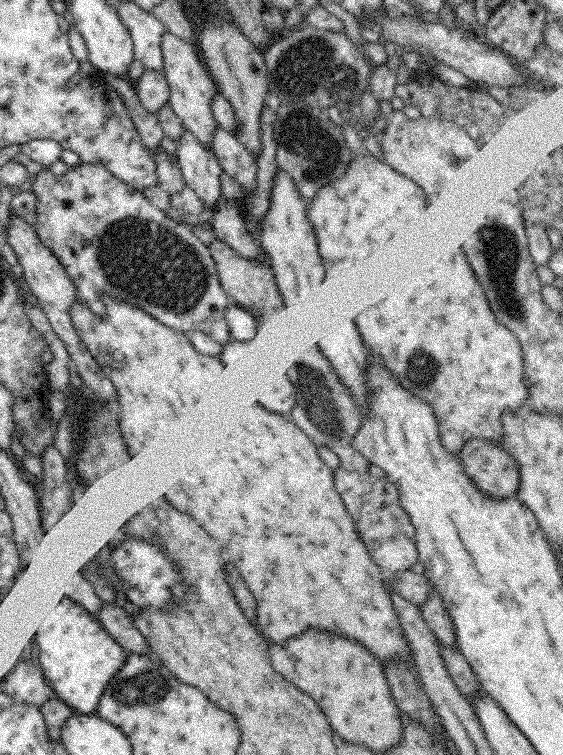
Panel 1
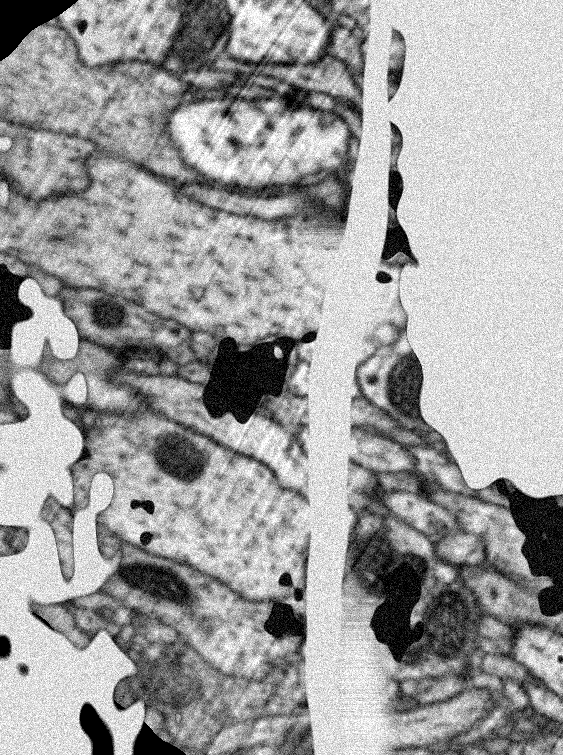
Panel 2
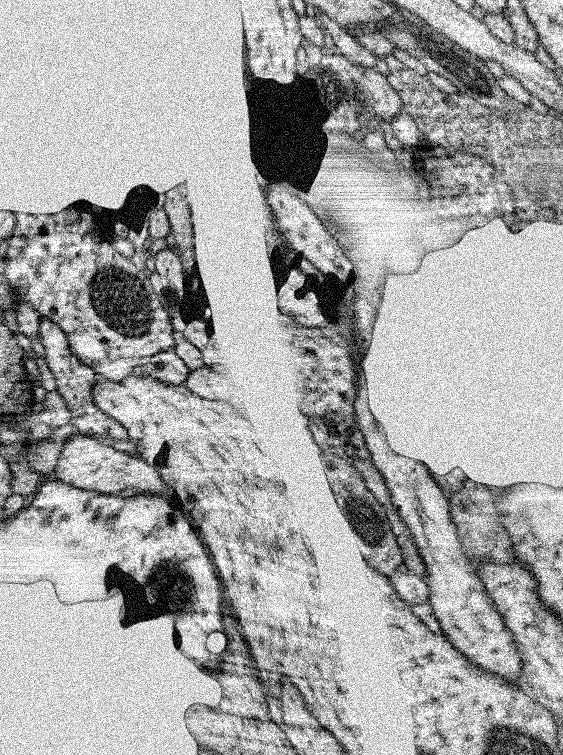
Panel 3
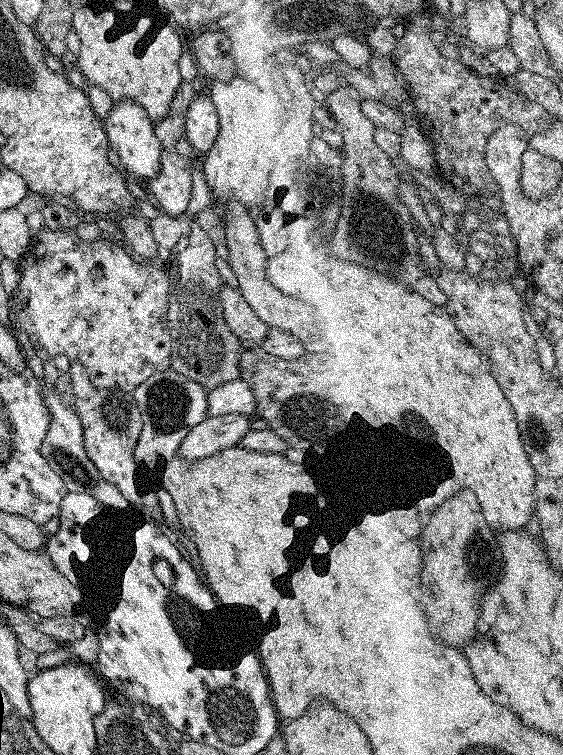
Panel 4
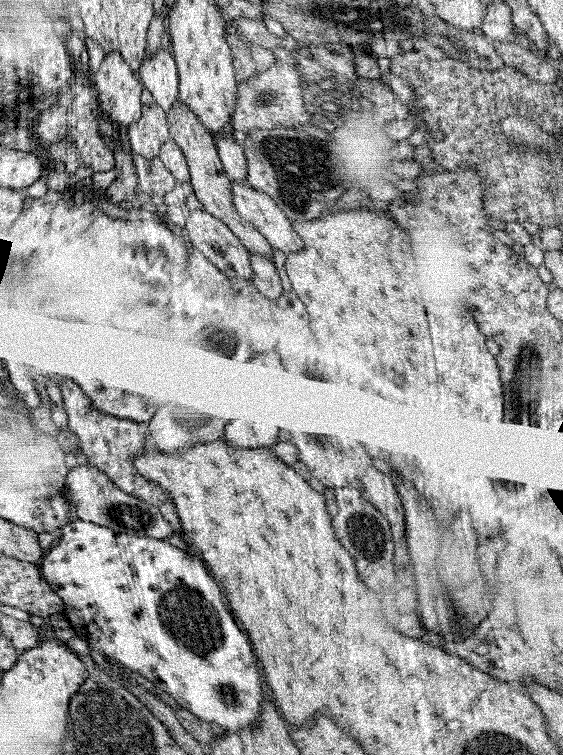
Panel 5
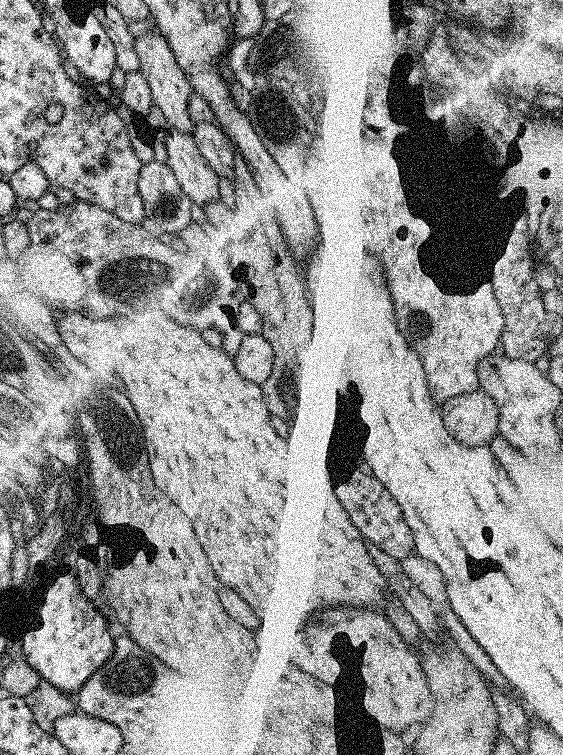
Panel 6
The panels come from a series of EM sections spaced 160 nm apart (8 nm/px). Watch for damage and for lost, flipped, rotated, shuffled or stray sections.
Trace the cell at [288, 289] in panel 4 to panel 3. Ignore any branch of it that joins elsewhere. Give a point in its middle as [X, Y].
[301, 228]

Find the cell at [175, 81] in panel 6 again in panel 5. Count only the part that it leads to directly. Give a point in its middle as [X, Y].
[209, 181]

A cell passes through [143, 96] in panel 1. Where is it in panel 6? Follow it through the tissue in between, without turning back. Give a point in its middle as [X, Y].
[135, 92]

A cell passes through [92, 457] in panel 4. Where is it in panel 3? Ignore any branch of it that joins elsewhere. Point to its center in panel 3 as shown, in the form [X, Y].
[76, 381]

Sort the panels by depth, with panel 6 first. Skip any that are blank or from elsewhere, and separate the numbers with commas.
6, 1, 2, 3, 5, 4

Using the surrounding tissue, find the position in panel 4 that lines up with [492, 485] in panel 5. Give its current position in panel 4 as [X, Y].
[517, 444]

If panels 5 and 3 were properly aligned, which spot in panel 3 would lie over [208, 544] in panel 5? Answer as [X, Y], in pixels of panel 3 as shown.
[184, 489]

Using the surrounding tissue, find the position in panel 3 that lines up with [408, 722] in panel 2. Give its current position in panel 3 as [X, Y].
[393, 28]

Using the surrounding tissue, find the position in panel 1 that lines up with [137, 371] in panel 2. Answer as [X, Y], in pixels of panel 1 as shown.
[397, 477]

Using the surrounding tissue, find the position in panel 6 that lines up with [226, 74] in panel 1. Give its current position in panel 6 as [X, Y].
[211, 87]

